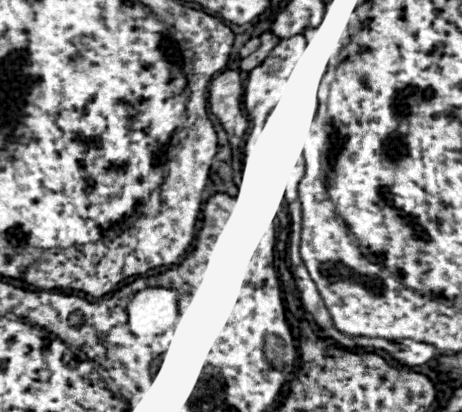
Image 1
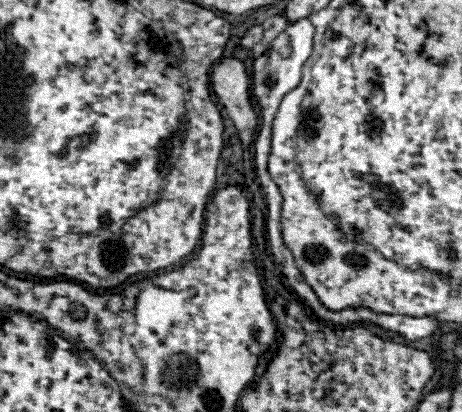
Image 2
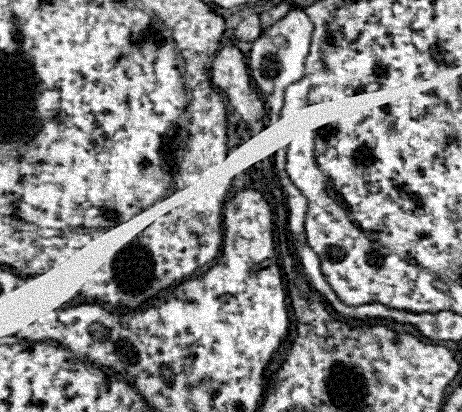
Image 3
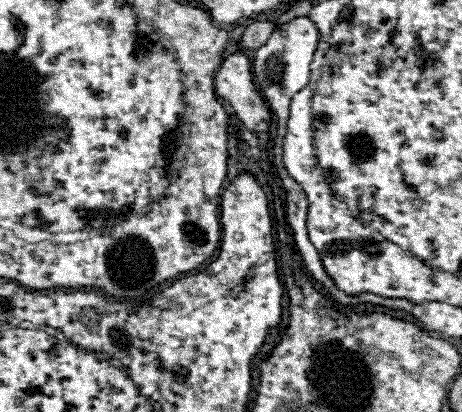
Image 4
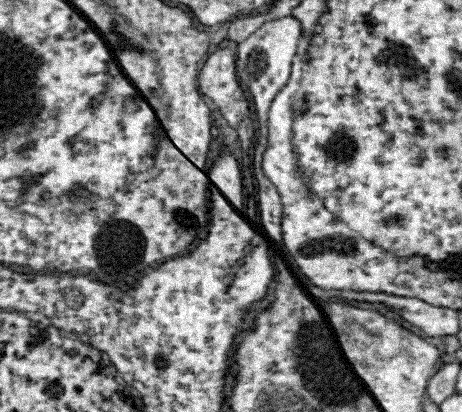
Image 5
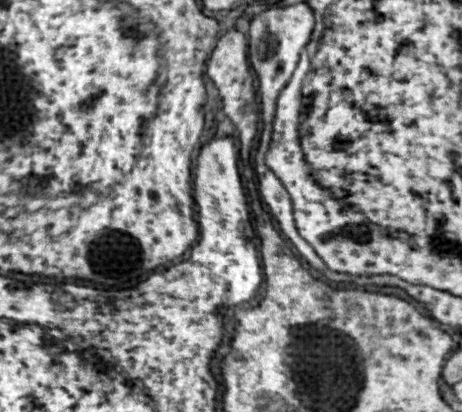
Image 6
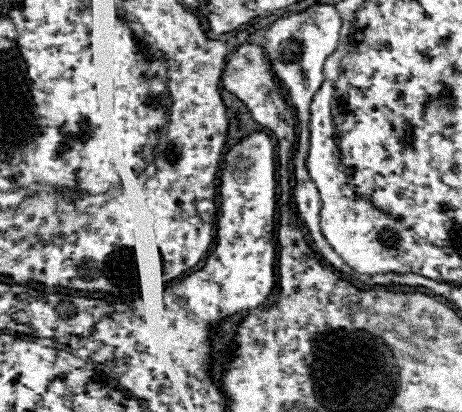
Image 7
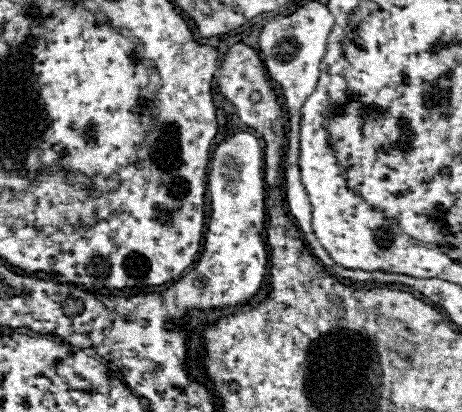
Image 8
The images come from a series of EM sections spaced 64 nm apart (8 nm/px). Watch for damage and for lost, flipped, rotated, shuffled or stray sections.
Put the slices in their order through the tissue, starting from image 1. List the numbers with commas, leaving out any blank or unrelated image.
1, 2, 3, 4, 5, 6, 7, 8

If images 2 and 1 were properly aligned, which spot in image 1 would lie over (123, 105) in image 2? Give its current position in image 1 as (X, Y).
(122, 109)

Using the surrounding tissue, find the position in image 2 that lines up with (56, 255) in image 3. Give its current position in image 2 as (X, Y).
(50, 256)

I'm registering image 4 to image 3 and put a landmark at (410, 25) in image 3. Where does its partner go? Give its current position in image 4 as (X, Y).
(411, 27)

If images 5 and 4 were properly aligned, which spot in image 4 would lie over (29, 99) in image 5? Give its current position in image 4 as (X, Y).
(40, 116)

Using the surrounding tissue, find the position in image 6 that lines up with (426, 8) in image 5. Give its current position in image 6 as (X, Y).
(432, 5)

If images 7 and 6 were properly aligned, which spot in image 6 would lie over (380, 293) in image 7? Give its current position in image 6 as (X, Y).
(353, 287)

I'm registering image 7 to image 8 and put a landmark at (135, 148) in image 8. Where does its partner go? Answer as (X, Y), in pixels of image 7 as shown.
(138, 147)

